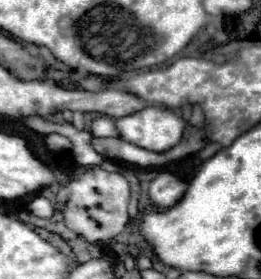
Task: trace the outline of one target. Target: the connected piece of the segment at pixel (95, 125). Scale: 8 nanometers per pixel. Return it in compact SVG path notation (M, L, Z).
M98 116L90 122L90 132L96 136L96 138L106 138L106 136L114 136L118 138L118 132L114 128L114 120L108 118L108 116Z

